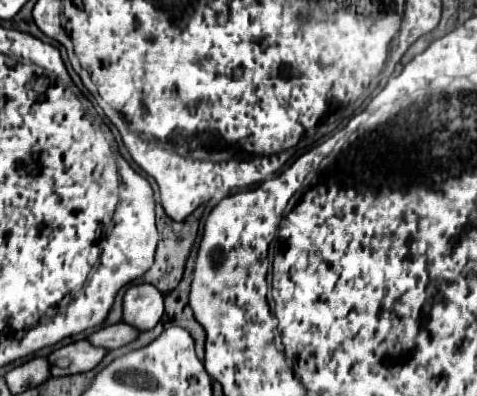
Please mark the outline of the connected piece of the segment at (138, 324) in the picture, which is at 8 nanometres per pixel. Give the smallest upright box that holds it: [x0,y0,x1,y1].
[123,285,163,331]

